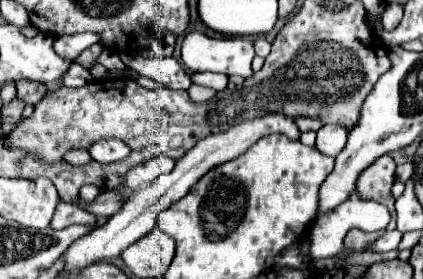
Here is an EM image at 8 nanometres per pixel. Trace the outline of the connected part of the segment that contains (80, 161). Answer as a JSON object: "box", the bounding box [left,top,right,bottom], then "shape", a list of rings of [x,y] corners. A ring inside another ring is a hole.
{"box":[64,150,92,166],"shape":[[[76,150],[76,152],[68,152],[68,156],[64,156],[68,164],[74,164],[74,166],[86,166],[92,158],[88,154],[88,150]]]}

